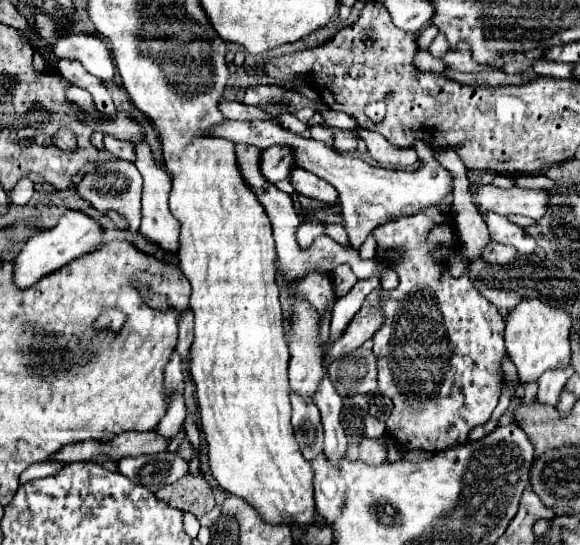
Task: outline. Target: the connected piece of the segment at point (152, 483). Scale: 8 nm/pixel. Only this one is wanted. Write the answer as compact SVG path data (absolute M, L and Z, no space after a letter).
M157 452L119 460L119 472L137 486L145 486L147 490L157 492L161 486L183 478L189 472L189 464L187 460L179 458L177 452Z

